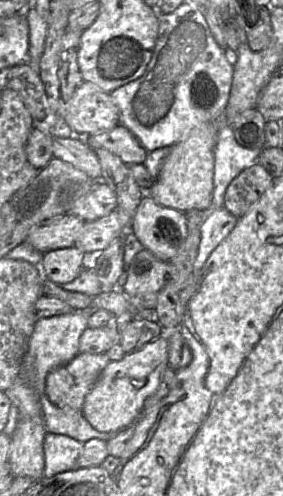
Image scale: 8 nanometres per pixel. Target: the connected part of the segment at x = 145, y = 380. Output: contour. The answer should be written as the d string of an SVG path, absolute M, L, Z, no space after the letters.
M160 336L140 350L125 354L119 361L110 361L86 395L82 412L91 426L99 432L118 433L135 423L142 415L145 400L159 388L162 373L168 367L168 343Z

